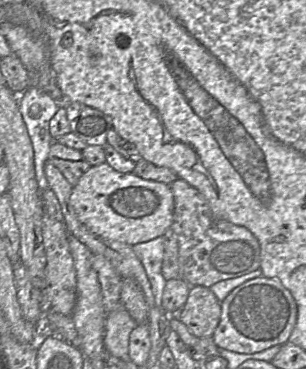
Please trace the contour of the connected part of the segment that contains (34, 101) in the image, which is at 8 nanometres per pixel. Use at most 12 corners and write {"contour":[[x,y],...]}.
{"contour":[[29,86],[18,105],[32,142],[36,180],[54,142],[49,122],[63,102]]}

